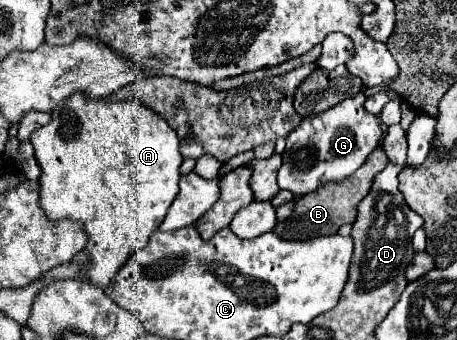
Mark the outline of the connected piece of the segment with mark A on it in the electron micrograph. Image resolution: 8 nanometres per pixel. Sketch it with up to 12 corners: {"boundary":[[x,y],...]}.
{"boundary":[[72,95],[30,135],[50,219],[114,281],[178,195],[148,107]]}

